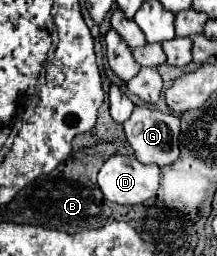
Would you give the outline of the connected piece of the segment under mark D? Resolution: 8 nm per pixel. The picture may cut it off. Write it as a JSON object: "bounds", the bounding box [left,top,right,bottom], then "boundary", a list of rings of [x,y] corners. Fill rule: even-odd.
{"bounds":[98,155,160,205],"boundary":[[[112,155],[98,173],[98,185],[104,197],[120,205],[144,203],[156,195],[160,183],[160,167],[144,165],[136,157]]]}

